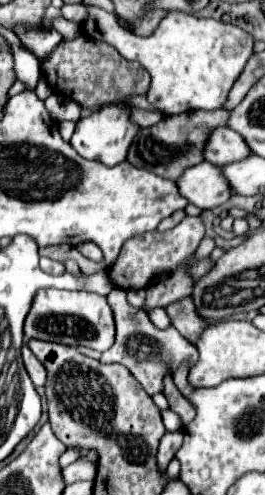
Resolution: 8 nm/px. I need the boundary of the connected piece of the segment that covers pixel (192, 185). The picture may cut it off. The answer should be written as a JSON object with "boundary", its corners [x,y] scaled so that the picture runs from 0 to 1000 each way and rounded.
{"boundary":[[[755,327],[702,339],[664,364],[664,376],[717,412],[762,424],[838,416],[875,392],[853,364],[838,364],[830,339],[792,327]]]}

